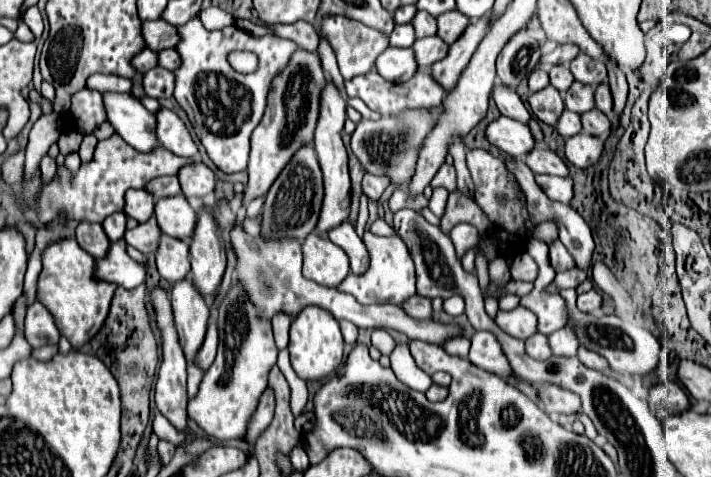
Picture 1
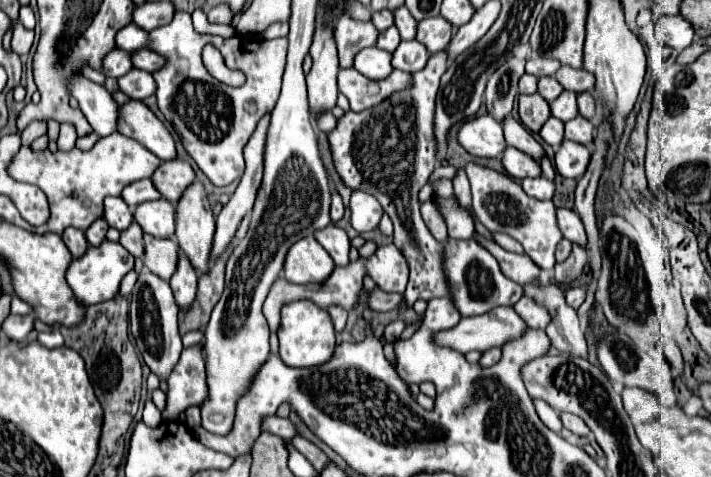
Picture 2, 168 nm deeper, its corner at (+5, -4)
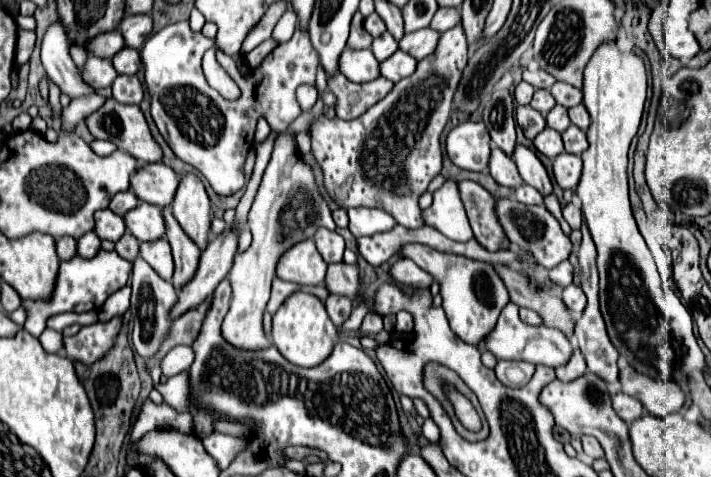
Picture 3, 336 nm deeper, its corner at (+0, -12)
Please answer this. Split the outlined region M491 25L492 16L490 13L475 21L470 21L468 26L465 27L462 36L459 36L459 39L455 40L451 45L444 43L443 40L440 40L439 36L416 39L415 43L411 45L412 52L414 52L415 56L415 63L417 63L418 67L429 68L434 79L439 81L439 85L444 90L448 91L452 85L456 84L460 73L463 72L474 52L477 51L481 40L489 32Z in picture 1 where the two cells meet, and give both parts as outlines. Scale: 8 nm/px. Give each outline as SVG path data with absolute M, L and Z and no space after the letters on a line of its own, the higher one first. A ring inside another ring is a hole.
M486 14L475 21L470 21L462 36L449 45L447 55L429 67L431 74L444 90L448 91L456 84L460 73L466 68L481 40L485 38L492 25L491 14Z
M428 36L416 39L411 49L418 67L429 68L447 55L449 45L440 40L439 36Z

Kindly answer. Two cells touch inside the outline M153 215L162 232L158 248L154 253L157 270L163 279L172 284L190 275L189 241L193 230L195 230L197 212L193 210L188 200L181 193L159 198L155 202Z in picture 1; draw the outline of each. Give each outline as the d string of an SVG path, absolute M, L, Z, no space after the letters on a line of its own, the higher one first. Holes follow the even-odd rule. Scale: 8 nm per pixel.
M183 194L159 198L155 202L153 215L162 234L177 240L190 241L197 212L189 205Z
M162 234L156 253L159 275L169 283L174 283L190 275L191 264L189 242Z

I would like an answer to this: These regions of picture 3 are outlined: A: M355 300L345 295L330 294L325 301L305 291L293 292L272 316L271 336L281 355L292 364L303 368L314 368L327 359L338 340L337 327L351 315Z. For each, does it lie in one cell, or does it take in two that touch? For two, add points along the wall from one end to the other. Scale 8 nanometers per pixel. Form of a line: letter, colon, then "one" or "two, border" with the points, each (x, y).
A: two, border (324, 301), (326, 314), (336, 327)

